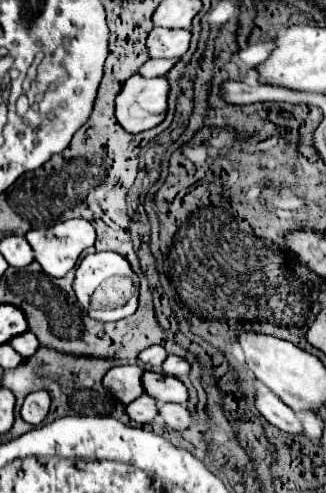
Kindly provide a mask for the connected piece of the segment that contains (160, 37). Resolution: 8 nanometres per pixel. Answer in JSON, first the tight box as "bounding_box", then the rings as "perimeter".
{"bounding_box":[148,27,192,57],"perimeter":[[[154,27],[148,35],[150,57],[182,57],[190,47],[192,31],[190,29],[166,29]]]}

